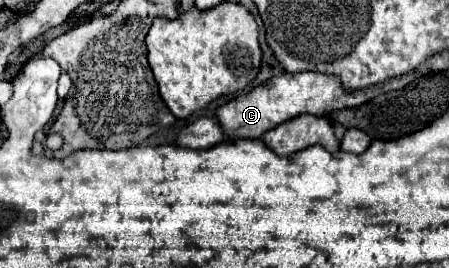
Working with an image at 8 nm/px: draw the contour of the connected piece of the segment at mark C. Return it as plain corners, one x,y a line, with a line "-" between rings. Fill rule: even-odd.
284,73
278,77
268,79
266,83
258,85
256,89
252,89
248,95
238,95
236,99
228,101
226,105
222,105
216,113
226,137
242,137
242,139
260,139
266,131
270,131
272,127
294,119
302,113
312,113
312,115
328,115
334,113
338,109
348,109
348,107
358,107
362,103
366,103
370,99
370,89
364,91
348,91
342,87
340,79
336,79
334,75
324,75
324,73

